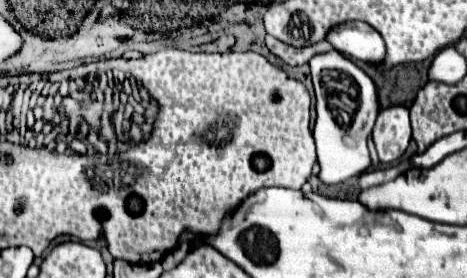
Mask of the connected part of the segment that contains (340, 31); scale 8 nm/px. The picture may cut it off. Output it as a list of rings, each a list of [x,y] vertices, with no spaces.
[[[346,21],[332,27],[326,35],[326,41],[342,55],[356,61],[380,63],[386,55],[380,33],[362,21]]]

